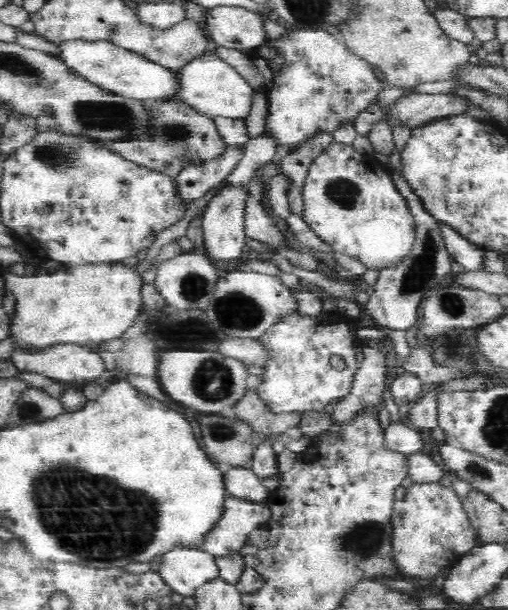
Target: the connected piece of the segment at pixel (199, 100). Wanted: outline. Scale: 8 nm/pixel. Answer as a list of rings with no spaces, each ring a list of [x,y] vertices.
[[[216,54],[197,58],[196,61],[188,63],[183,70],[177,72],[183,75],[184,82],[184,90],[180,91],[179,100],[188,103],[202,115],[209,118],[219,116],[244,120],[251,113],[253,95],[256,90],[235,68]]]

